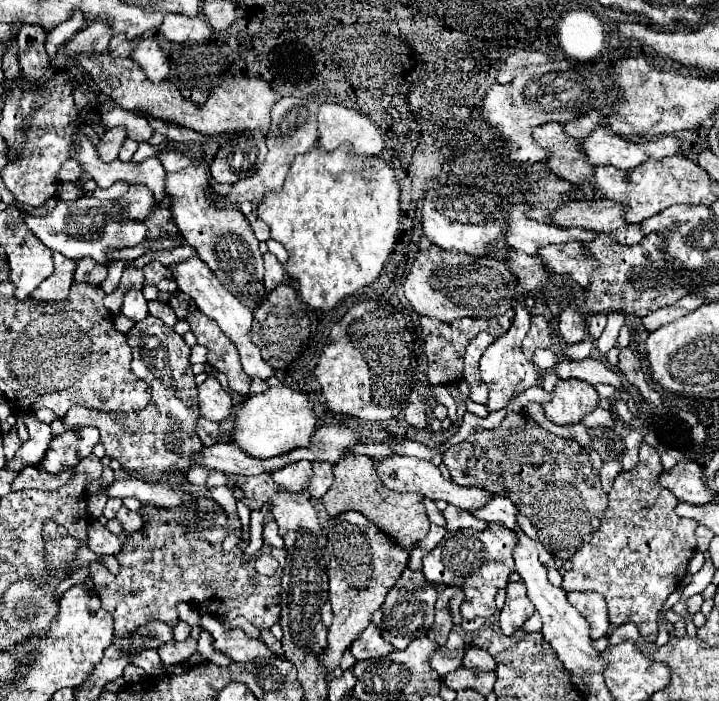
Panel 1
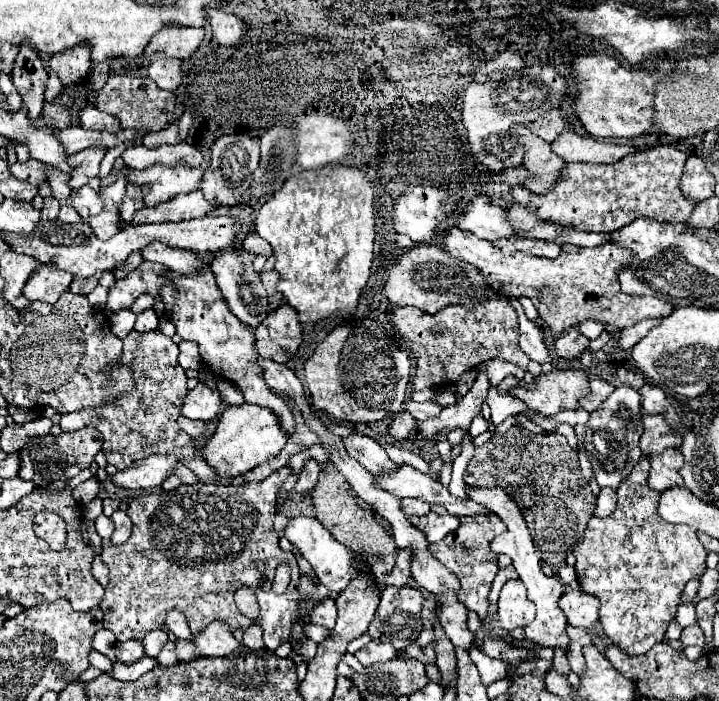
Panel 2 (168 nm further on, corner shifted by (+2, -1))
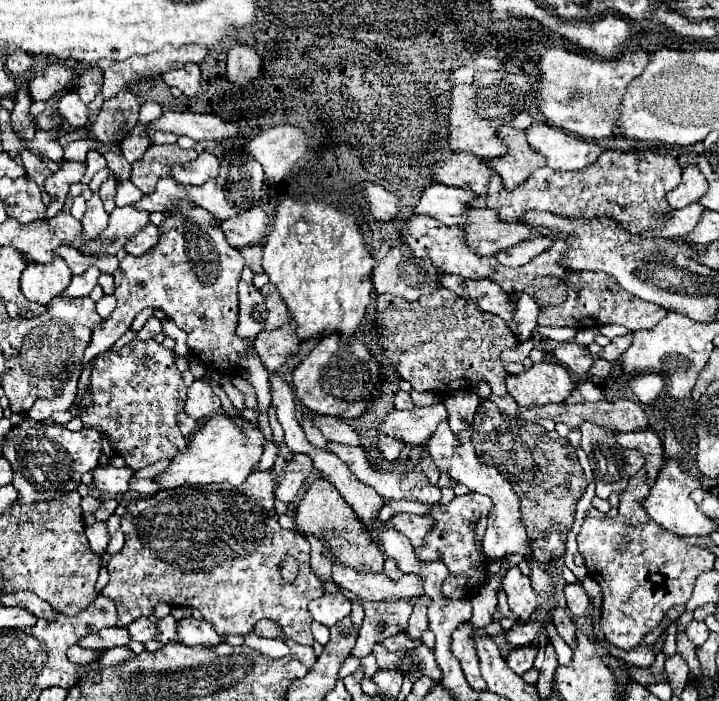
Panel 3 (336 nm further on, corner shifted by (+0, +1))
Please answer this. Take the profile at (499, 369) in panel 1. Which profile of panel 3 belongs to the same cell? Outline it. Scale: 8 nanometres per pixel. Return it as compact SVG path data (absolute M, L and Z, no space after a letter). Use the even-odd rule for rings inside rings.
M441 402L431 406L413 408L413 410L397 410L393 408L389 416L379 424L379 434L391 434L403 440L405 444L425 446L427 438L437 430L439 422L447 420L447 410Z

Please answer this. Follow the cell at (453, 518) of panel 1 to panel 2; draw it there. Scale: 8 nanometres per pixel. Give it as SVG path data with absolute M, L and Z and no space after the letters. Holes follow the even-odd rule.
M429 512L427 516L409 516L411 524L417 526L425 536L427 536L427 542L433 544L433 542L439 542L445 538L445 534L449 534L451 530L455 530L459 526L459 518L457 516L451 516L451 514L435 514L435 512Z

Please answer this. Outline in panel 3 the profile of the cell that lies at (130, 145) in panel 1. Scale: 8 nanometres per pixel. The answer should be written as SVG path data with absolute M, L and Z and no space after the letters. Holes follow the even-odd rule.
M109 177L100 187L99 194L103 202L105 211L110 214L114 208L115 204L115 194L116 194L117 182L114 178Z

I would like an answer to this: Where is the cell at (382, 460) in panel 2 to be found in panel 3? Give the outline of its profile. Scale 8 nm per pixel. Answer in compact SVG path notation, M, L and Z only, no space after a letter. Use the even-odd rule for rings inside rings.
M317 414L317 418L313 418L313 426L321 430L321 434L331 440L331 442L339 442L339 444L351 444L351 446L359 446L359 436L355 434L355 430L345 424L341 418L333 418L333 416L323 416Z

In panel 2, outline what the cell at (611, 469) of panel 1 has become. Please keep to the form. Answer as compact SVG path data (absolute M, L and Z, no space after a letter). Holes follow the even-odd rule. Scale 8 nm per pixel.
M603 488L601 494L599 494L599 498L597 498L597 510L595 510L595 514L601 516L601 518L609 516L609 514L615 510L615 502L617 502L617 494L615 494L615 490L611 490L611 488Z

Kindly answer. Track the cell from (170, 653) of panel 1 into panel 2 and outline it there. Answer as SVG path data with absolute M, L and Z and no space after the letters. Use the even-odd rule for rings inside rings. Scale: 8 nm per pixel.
M153 630L141 640L141 644L145 646L145 652L155 658L163 650L163 646L167 644L167 634L163 630Z

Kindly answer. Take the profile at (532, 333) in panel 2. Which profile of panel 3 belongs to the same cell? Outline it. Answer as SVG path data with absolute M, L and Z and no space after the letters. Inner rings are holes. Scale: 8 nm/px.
M443 274L441 286L465 300L473 300L481 310L501 316L507 322L509 330L517 332L517 324L513 322L515 304L493 280L469 280L455 274Z

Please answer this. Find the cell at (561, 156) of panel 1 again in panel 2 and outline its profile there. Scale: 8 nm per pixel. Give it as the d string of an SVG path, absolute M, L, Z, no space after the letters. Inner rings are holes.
M517 126L517 134L523 138L525 146L523 166L531 172L531 178L527 178L525 188L535 194L545 194L557 182L565 162L551 150L549 142L535 136L527 126Z

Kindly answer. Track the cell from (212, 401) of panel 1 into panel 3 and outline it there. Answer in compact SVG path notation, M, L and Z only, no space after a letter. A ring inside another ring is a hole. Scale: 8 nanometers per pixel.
M195 380L187 392L185 414L189 418L201 420L201 418L207 418L211 414L217 414L219 410L221 410L221 402L219 402L217 394L213 392L211 384L205 380Z

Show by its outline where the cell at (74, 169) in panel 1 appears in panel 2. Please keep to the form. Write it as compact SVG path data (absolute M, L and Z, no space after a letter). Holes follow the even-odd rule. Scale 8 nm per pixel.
M29 160L29 162L25 162L25 164L17 162L17 164L9 166L9 170L11 170L11 174L13 174L15 178L27 180L27 182L31 182L31 184L35 184L35 186L47 182L47 178L49 178L49 176L47 176L47 170L45 170L45 164L43 164L43 162L37 162L37 160Z

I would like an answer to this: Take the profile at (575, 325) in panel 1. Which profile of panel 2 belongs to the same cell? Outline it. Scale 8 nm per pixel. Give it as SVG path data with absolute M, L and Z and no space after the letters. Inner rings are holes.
M571 328L567 330L563 336L559 336L555 340L555 352L561 356L561 358L567 358L567 360L573 360L573 358L579 358L579 354L589 346L589 338L581 336L577 328Z

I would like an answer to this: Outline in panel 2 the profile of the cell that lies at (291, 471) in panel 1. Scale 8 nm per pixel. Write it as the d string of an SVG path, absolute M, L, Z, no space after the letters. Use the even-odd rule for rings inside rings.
M289 466L275 470L263 482L247 482L243 486L213 486L213 484L183 484L173 492L159 492L135 498L127 516L133 522L133 530L127 542L119 546L109 546L101 550L101 560L109 568L109 584L105 588L105 596L99 608L105 614L105 628L111 630L117 642L127 640L143 640L147 630L159 630L165 624L165 616L169 610L179 610L185 614L191 634L197 634L203 626L213 620L223 620L231 628L241 626L243 630L251 626L251 618L247 618L233 600L233 594L239 586L257 586L263 584L263 592L259 594L259 618L253 620L263 628L263 642L267 648L277 648L283 640L289 640L293 622L303 616L299 608L299 594L295 584L299 582L299 568L293 552L285 552L279 548L277 532L273 530L275 518L275 496L281 484L293 474ZM277 564L287 564L291 568L291 588L283 594L269 592L271 578L275 574Z

